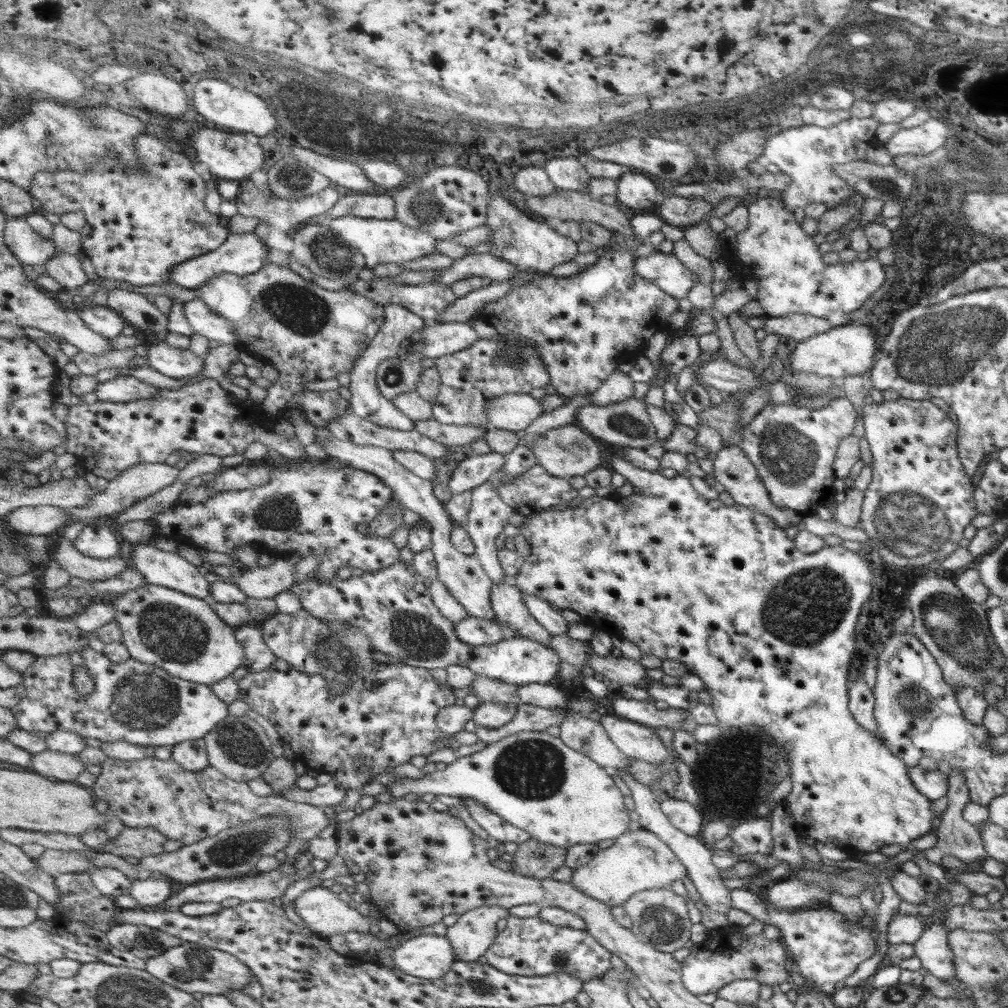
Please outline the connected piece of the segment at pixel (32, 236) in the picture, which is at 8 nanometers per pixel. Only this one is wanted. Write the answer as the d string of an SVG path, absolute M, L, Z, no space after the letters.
M8 216L5 240L12 253L16 254L25 266L50 263L58 250L56 244L43 238L25 218Z

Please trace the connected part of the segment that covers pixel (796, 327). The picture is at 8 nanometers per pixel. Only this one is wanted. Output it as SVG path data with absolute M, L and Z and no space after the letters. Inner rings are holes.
M790 314L789 316L765 318L763 329L766 334L780 334L803 341L804 339L826 332L832 324L826 318L817 318L812 314Z

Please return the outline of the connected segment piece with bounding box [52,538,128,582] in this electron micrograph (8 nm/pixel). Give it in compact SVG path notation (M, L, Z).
M62 538L52 556L68 569L74 577L92 580L110 580L128 570L126 560L121 557L97 559L78 550L75 542Z

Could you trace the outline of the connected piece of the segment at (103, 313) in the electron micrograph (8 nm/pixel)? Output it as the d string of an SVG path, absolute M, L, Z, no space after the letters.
M91 305L81 310L80 314L84 323L106 338L118 338L129 324L128 320L108 306Z

